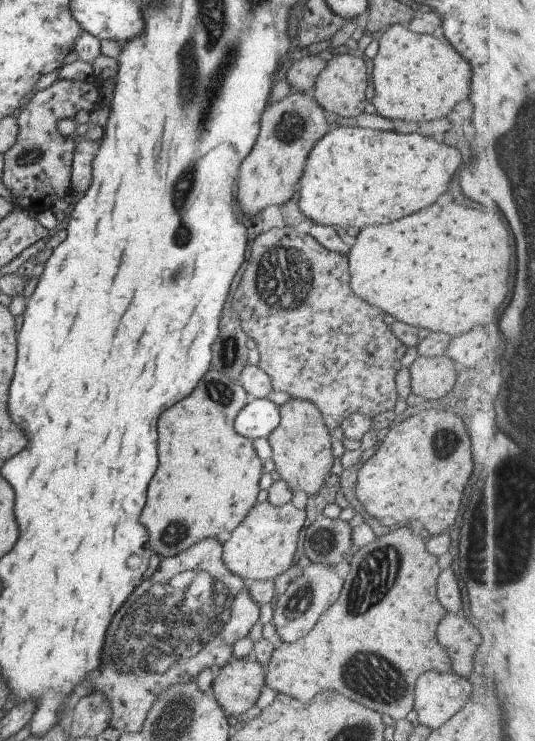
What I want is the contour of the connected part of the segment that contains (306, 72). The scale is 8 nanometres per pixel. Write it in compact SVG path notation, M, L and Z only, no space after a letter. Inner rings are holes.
M308 54L291 64L284 79L291 87L291 92L305 93L307 90L311 92L313 82L317 74L325 67L327 58L327 55Z

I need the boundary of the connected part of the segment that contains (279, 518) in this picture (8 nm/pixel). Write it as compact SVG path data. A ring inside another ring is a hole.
M267 499L249 508L231 535L221 544L223 564L244 582L271 581L291 566L305 511L291 502L273 506Z

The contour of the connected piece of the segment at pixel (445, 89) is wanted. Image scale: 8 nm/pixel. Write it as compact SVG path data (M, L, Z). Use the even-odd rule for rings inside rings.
M403 24L390 25L383 34L378 34L379 49L373 58L373 98L371 103L377 111L377 115L389 119L395 118L406 122L428 122L443 118L452 111L457 102L468 99L470 76L469 64L445 42L435 38L435 34L413 33L407 30Z

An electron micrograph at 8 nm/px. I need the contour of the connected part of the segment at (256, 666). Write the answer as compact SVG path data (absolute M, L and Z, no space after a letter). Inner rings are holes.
M247 656L232 658L231 662L225 663L221 668L215 668L212 685L209 690L223 709L224 715L240 717L245 710L249 710L255 704L264 684L265 670L257 661L252 661Z

